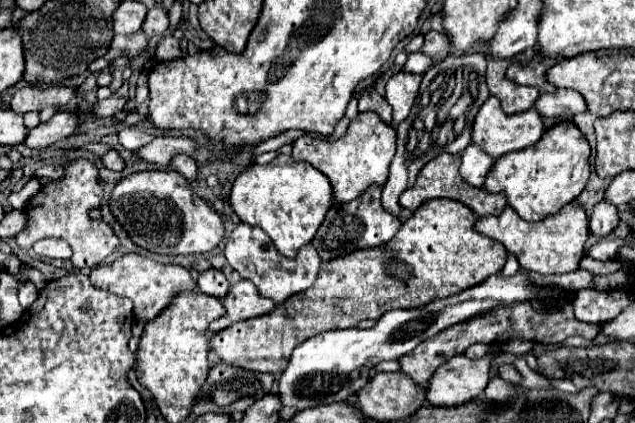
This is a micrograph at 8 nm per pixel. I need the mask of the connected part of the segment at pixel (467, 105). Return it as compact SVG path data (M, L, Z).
M480 53L446 57L442 63L424 73L420 93L412 105L410 115L396 127L398 151L390 165L390 177L382 189L382 207L390 211L390 215L400 217L402 207L398 197L414 185L416 175L428 161L438 157L438 153L460 153L470 145L474 117L482 103L490 97L484 73L486 57Z

